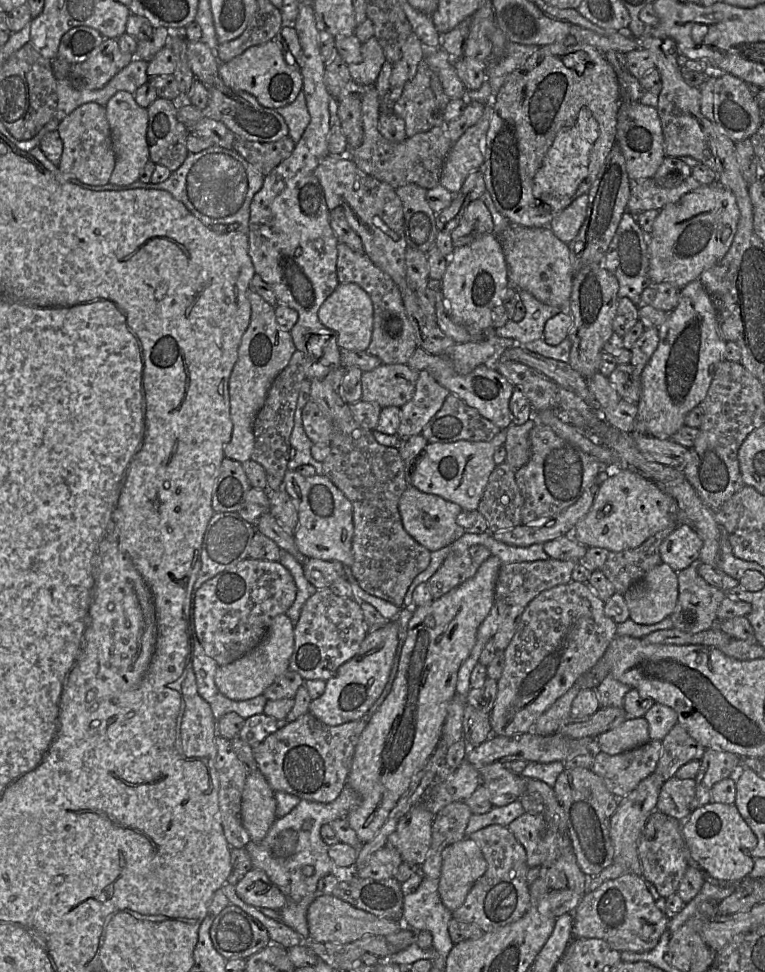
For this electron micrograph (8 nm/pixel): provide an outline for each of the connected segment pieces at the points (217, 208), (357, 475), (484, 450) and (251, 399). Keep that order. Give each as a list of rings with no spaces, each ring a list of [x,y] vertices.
[[[217,145],[210,146],[198,153],[193,154],[189,152],[182,165],[171,172],[167,180],[158,184],[136,181],[128,185],[114,185],[110,183],[89,185],[63,174],[58,166],[45,156],[39,146],[33,148],[29,153],[40,161],[61,184],[70,183],[92,191],[165,190],[171,193],[176,200],[182,202],[204,225],[209,227],[213,224],[231,224],[236,222],[240,225],[239,231],[246,235],[249,229],[250,204],[254,195],[261,189],[264,181],[264,176],[256,171],[234,149],[226,149]]]
[[[343,365],[329,372],[323,378],[308,379],[311,382],[311,399],[315,401],[333,424],[330,452],[323,465],[323,475],[338,487],[353,507],[354,535],[352,553],[354,562],[350,566],[352,575],[359,586],[368,594],[386,600],[398,607],[404,606],[405,595],[415,577],[423,572],[431,562],[431,551],[419,544],[405,530],[399,511],[399,501],[408,486],[405,468],[400,453],[395,447],[379,444],[372,430],[358,424],[339,395],[340,382],[345,374]]]
[[[501,430],[489,442],[460,440],[451,443],[428,443],[410,466],[410,485],[458,504],[463,510],[477,510],[489,477],[496,467],[494,452],[504,446],[506,430]]]
[[[249,288],[247,298],[251,306],[250,322],[241,338],[236,361],[229,378],[232,435],[224,449],[226,458],[238,462],[251,460],[255,444],[253,429],[255,418],[265,403],[273,381],[288,365],[296,351],[290,332],[284,330],[277,322],[275,306],[266,302],[259,294]]]

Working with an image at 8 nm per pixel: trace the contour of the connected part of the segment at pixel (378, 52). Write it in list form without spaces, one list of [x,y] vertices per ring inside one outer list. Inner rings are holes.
[[[374,36],[361,43],[360,52],[362,61],[348,65],[352,83],[355,86],[373,86],[386,62],[384,52]]]

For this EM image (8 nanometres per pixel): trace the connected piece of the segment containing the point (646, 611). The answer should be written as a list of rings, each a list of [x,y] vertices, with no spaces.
[[[662,562],[623,594],[630,619],[638,624],[656,624],[669,617],[678,600],[678,574]]]

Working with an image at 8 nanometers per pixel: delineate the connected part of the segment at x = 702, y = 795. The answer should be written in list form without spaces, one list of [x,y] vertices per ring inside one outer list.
[[[707,749],[700,760],[701,766],[696,776],[696,795],[693,810],[711,802],[711,790],[719,781],[731,777],[741,765],[742,758],[731,752]]]

